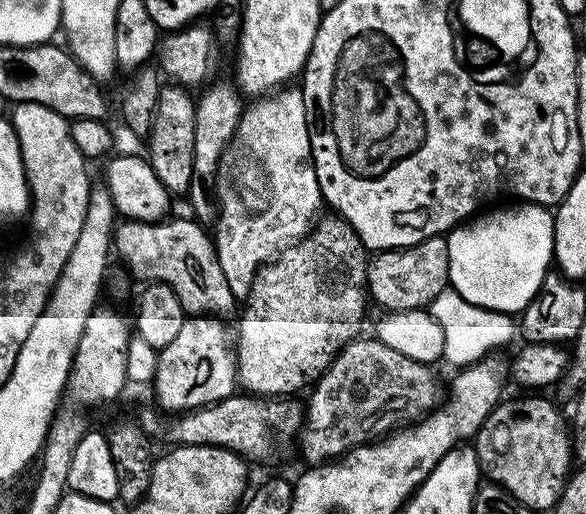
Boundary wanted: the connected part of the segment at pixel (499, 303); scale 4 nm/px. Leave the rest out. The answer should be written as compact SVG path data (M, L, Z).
M521 202L519 205L504 205L477 214L471 221L452 228L446 235L450 253L448 282L451 290L487 311L523 311L538 293L540 283L554 263L552 216L553 212L547 207Z

